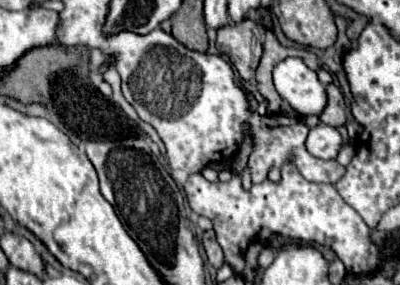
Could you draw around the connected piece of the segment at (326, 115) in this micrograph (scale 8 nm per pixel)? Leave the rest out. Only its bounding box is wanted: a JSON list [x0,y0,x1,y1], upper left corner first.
[320,84,346,128]

